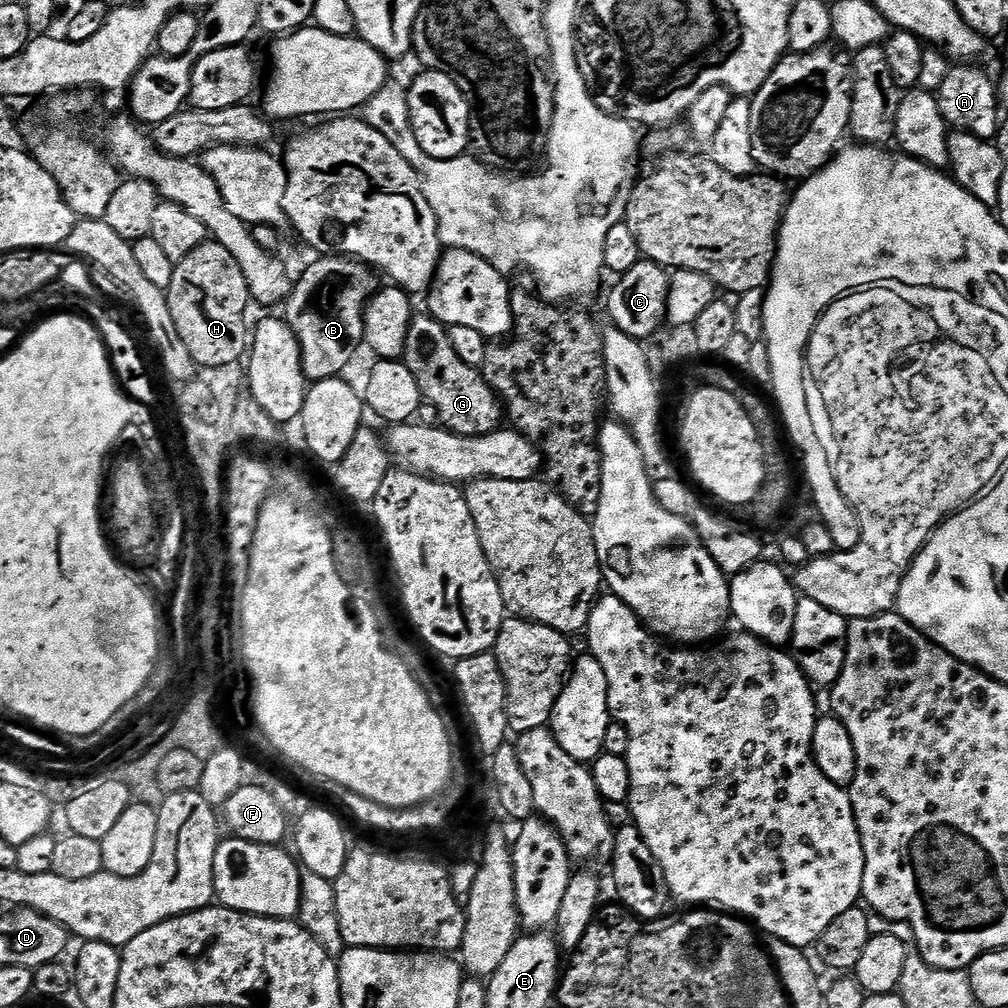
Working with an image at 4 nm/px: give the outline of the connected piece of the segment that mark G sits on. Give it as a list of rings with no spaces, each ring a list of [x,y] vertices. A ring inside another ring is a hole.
[[[416,314],[406,338],[403,362],[418,381],[421,397],[436,407],[441,425],[459,436],[485,436],[497,431],[506,413],[495,390],[482,379],[481,369],[466,366],[448,337],[448,328],[430,315]]]

